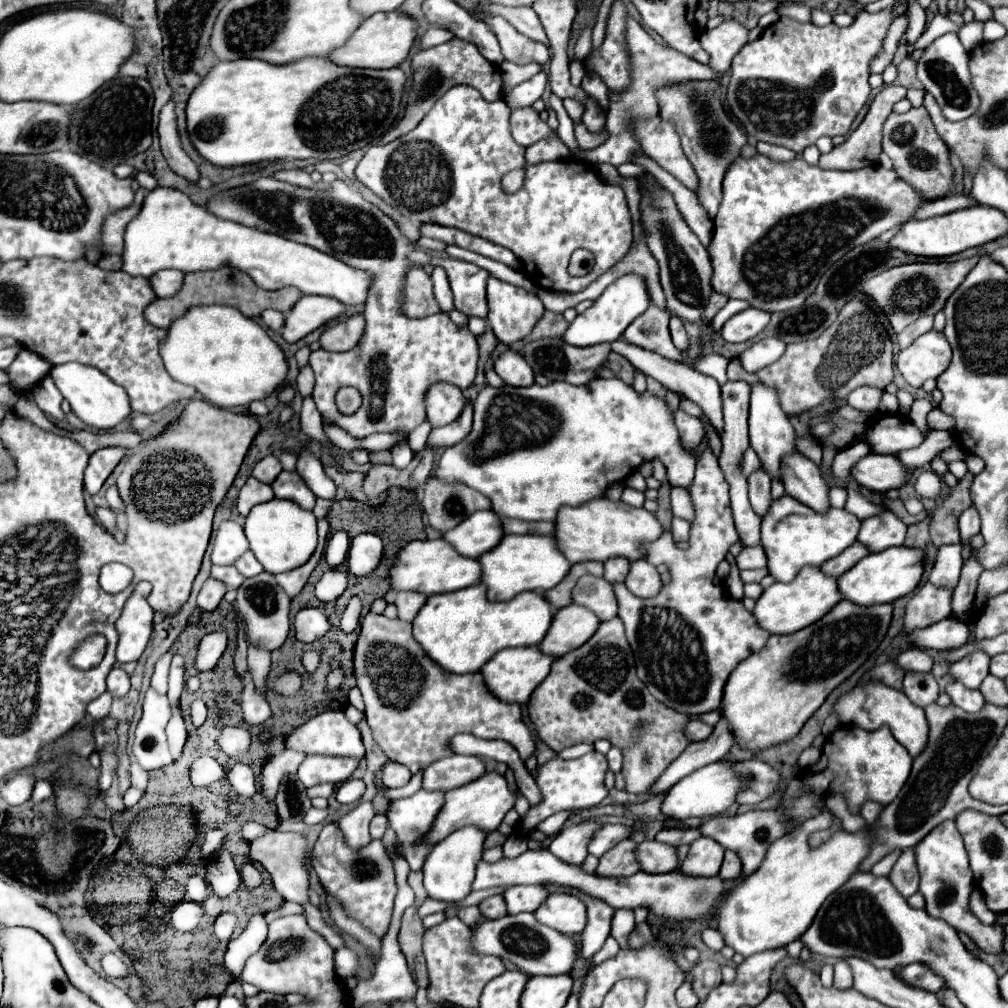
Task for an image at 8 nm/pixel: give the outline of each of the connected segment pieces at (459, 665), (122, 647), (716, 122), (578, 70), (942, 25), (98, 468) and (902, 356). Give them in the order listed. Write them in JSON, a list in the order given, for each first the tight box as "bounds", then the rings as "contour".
[{"bounds":[414,584,554,674],"contour":[[[476,584],[464,590],[448,592],[448,594],[434,594],[428,598],[424,608],[414,618],[414,638],[426,650],[426,654],[440,664],[444,670],[452,674],[468,674],[478,672],[496,652],[514,646],[536,646],[544,640],[550,624],[554,618],[554,608],[548,604],[544,594],[540,592],[524,592],[508,602],[490,602],[486,598],[484,584]]]},{"bounds":[116,582,154,662],"contour":[[[140,582],[130,600],[124,604],[122,616],[116,622],[116,630],[120,634],[116,650],[118,662],[136,662],[150,640],[154,618],[154,610],[146,602],[150,590],[152,586],[148,582]]]},{"bounds":[658,80,746,220],"contour":[[[706,80],[706,82],[682,82],[682,84],[674,84],[670,88],[660,88],[658,90],[658,100],[660,100],[660,116],[664,120],[670,120],[676,126],[676,132],[680,134],[680,140],[682,140],[684,154],[688,156],[690,164],[694,166],[694,170],[698,174],[700,184],[698,184],[698,190],[696,190],[696,198],[700,200],[702,208],[708,212],[708,218],[714,220],[716,212],[718,212],[718,204],[722,200],[724,172],[728,170],[732,160],[740,156],[740,148],[746,144],[746,132],[724,112],[722,102],[720,102],[720,86],[716,82],[712,82],[712,80]]]},{"bounds":[570,62,586,86],"contour":[[[570,62],[570,82],[572,82],[574,86],[580,86],[584,74],[586,74],[586,70],[584,70],[582,62]]]},{"bounds":[914,12,958,50],"contour":[[[938,12],[938,14],[934,16],[934,20],[928,24],[928,28],[924,30],[924,34],[914,42],[914,48],[916,48],[916,50],[924,50],[932,38],[940,38],[940,36],[946,34],[946,32],[958,32],[958,26],[952,24],[952,22],[948,20],[948,16],[944,16],[942,12]]]},{"bounds":[84,448,124,494],"contour":[[[104,448],[90,456],[88,468],[84,472],[84,486],[90,494],[98,492],[98,488],[104,484],[106,476],[110,476],[110,472],[116,468],[122,456],[124,456],[122,448]]]},{"bounds":[896,330,952,388],"contour":[[[930,330],[898,354],[896,368],[912,388],[922,388],[928,378],[938,378],[952,360],[952,348],[944,332]]]}]

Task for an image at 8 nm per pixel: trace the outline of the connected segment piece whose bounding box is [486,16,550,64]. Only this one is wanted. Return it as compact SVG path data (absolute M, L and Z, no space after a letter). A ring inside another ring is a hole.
M488 18L486 24L494 30L498 36L502 54L506 60L516 62L516 64L528 64L528 62L548 62L550 60L550 50L548 46L530 40L528 36L522 36L512 28L504 18Z

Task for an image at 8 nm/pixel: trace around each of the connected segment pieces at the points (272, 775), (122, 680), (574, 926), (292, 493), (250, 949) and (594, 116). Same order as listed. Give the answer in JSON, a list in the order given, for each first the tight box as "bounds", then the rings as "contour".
[{"bounds":[262,750,306,802],"contour":[[[284,750],[282,754],[274,756],[264,768],[262,768],[262,794],[272,802],[276,792],[278,792],[278,784],[280,780],[290,774],[296,772],[298,766],[304,762],[306,754],[298,752],[298,750]]]},{"bounds":[106,668,130,696],"contour":[[[112,668],[106,678],[106,686],[112,696],[126,696],[130,690],[130,676],[122,668]]]},{"bounds":[536,892,586,934],"contour":[[[554,892],[536,910],[536,918],[558,932],[580,934],[586,924],[586,904],[574,894]]]},{"bounds":[272,472,316,510],"contour":[[[280,472],[280,476],[272,484],[276,498],[286,498],[300,504],[306,510],[312,510],[316,504],[314,492],[304,484],[304,480],[296,472]]]},{"bounds":[224,914,268,982],"contour":[[[258,914],[248,922],[246,930],[238,938],[228,942],[224,964],[226,964],[228,972],[232,974],[234,982],[240,980],[240,972],[244,968],[244,962],[260,950],[260,944],[264,944],[266,936],[268,936],[268,924],[264,922],[264,916]]]},{"bounds":[582,98,606,132],"contour":[[[592,98],[588,100],[588,106],[586,106],[586,110],[584,110],[584,118],[582,118],[582,122],[586,124],[588,132],[602,132],[602,128],[604,128],[606,118],[604,118],[602,110],[598,108],[598,104],[596,104]]]}]

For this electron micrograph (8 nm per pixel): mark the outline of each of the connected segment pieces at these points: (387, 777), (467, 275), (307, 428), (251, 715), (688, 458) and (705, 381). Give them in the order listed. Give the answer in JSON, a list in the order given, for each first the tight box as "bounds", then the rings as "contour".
[{"bounds":[382,762,412,788],"contour":[[[388,762],[382,768],[382,782],[386,788],[400,788],[400,786],[408,784],[410,778],[412,778],[412,772],[408,768],[404,768],[404,764],[400,764],[400,762]]]},{"bounds":[430,257,488,318],"contour":[[[432,257],[430,264],[442,266],[448,274],[450,288],[454,290],[454,306],[458,312],[478,318],[486,318],[488,304],[486,304],[486,280],[488,272],[478,268],[470,262],[460,262],[456,258]]]},{"bounds":[300,396,328,442],"contour":[[[312,396],[304,398],[302,402],[302,412],[300,412],[300,426],[302,426],[302,432],[320,440],[320,442],[328,442],[324,430],[322,430],[322,416],[320,412],[316,410],[316,404],[312,400]]]},{"bounds":[242,672,272,724],"contour":[[[244,672],[242,678],[244,678],[244,682],[246,682],[246,688],[244,688],[244,694],[242,694],[244,718],[246,718],[246,722],[250,722],[250,724],[262,724],[272,715],[270,706],[262,696],[258,696],[258,694],[254,692],[252,674],[250,674],[250,672]]]},{"bounds":[434,378,696,522],"contour":[[[594,378],[584,386],[572,386],[568,382],[550,382],[546,386],[532,384],[528,388],[514,388],[514,386],[500,386],[500,388],[486,386],[486,388],[482,388],[478,398],[474,400],[474,426],[472,426],[470,434],[464,440],[460,440],[460,444],[454,444],[454,446],[446,448],[446,452],[442,454],[442,458],[438,462],[438,470],[434,474],[440,476],[440,480],[448,480],[448,482],[460,480],[462,484],[468,484],[468,488],[488,496],[490,502],[492,502],[492,510],[496,514],[500,514],[502,518],[536,522],[536,520],[556,520],[556,514],[558,514],[560,506],[578,506],[578,504],[584,504],[588,500],[602,498],[610,484],[626,480],[626,476],[632,474],[632,470],[636,470],[642,462],[652,462],[656,458],[666,466],[672,486],[688,488],[688,484],[694,480],[696,456],[694,456],[692,450],[686,450],[682,446],[682,440],[678,436],[678,428],[674,424],[674,414],[670,412],[664,398],[658,398],[656,394],[652,394],[648,390],[638,394],[630,384],[622,382],[620,378]]]},{"bounds":[610,338,724,434],"contour":[[[620,338],[620,340],[614,340],[610,346],[612,346],[612,352],[624,356],[636,370],[640,370],[640,372],[644,372],[646,376],[652,376],[654,380],[662,382],[668,390],[674,390],[674,392],[682,394],[684,398],[696,402],[696,404],[704,410],[706,420],[708,420],[708,422],[716,428],[716,432],[720,434],[720,428],[724,428],[724,418],[722,418],[722,396],[720,396],[720,384],[718,384],[714,378],[696,372],[694,368],[690,368],[690,366],[684,364],[684,362],[668,360],[668,358],[656,354],[656,352],[644,350],[644,348],[640,348],[640,346],[634,346],[634,344],[630,344],[630,342],[622,340],[622,338]]]}]

